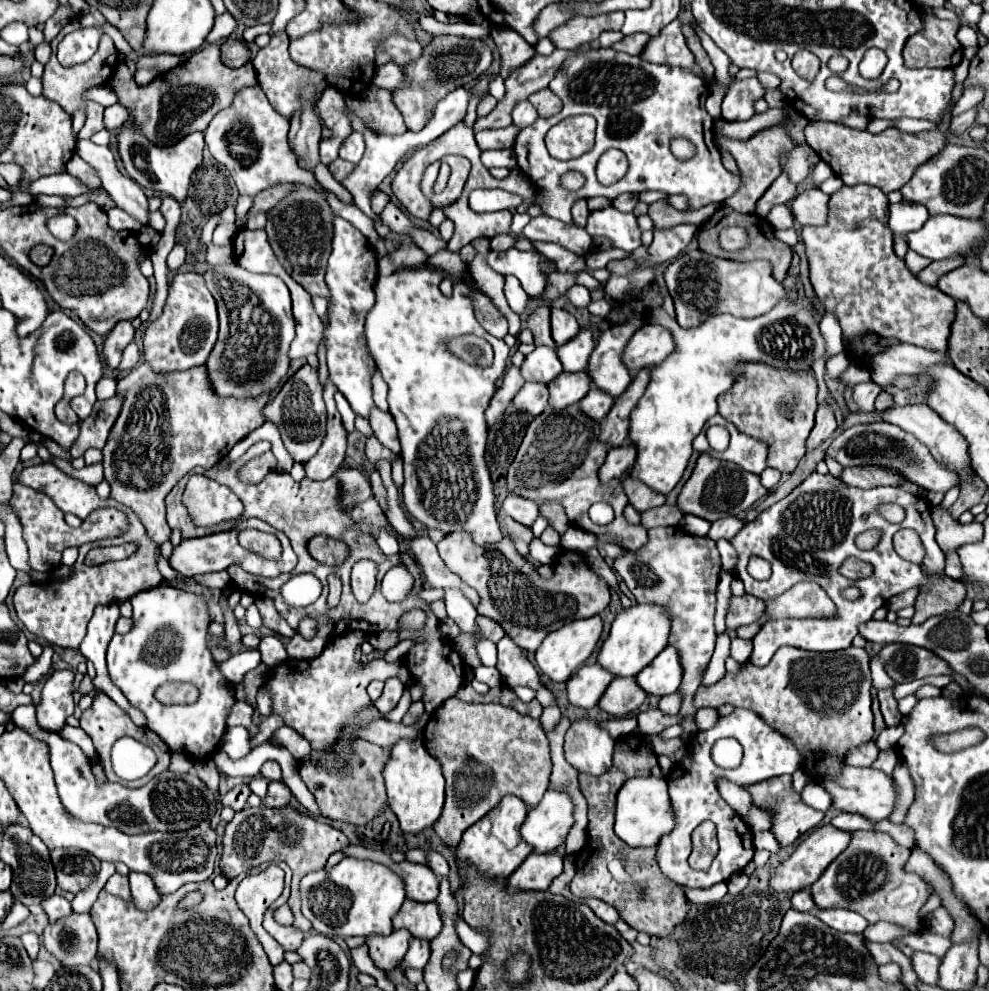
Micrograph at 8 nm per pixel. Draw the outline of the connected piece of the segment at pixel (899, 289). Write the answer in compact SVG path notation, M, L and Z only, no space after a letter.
M872 185L842 187L830 195L828 221L824 227L804 227L810 283L824 311L838 319L844 341L874 331L904 343L932 351L948 351L950 325L954 321L954 299L936 287L920 283L892 249L888 229L888 197Z

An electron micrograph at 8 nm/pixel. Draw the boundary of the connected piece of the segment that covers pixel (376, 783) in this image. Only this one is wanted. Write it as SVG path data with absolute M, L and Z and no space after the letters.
M354 741L352 747L354 747L354 757L350 759L350 767L348 767L346 775L332 775L324 769L318 769L306 757L300 763L300 777L306 783L306 787L310 789L310 793L316 797L316 803L324 817L342 819L352 825L366 825L368 821L372 821L378 815L378 811L386 803L382 769L384 769L384 761L388 761L390 749L382 749L382 747L378 747L374 743L366 743L366 741Z

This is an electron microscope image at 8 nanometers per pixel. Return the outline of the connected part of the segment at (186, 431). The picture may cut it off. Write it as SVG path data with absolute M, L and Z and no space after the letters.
M138 363L126 377L118 381L118 391L124 393L124 407L110 429L110 437L102 449L104 453L104 479L110 483L110 497L126 507L130 507L136 517L142 521L148 537L162 545L170 539L170 527L166 523L164 499L170 489L194 467L210 469L230 449L244 439L248 433L258 429L264 423L262 407L268 401L268 393L258 399L236 399L236 397L218 397L212 391L212 385L206 375L206 367L192 367L188 371L176 371L168 375L154 375L146 363Z

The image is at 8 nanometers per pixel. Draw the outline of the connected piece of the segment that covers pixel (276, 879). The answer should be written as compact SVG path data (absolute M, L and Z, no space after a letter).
M270 865L266 871L258 875L248 875L240 881L238 891L236 891L236 901L244 915L250 919L250 927L256 933L258 941L262 943L268 961L272 965L278 965L284 957L282 947L264 931L262 927L262 917L264 911L280 897L284 889L284 871L278 865Z

